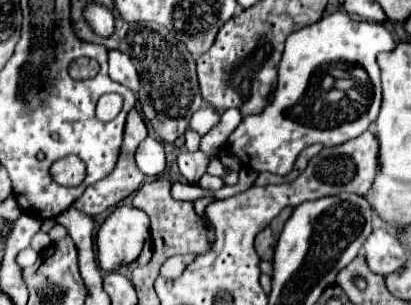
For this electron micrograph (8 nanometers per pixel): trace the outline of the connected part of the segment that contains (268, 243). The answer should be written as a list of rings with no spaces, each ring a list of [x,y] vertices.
[[[285,208],[285,210],[281,212],[281,218],[271,220],[271,224],[257,234],[257,238],[255,238],[255,248],[257,248],[257,254],[259,254],[263,260],[267,260],[267,262],[273,260],[275,242],[277,242],[281,230],[283,230],[283,224],[289,220],[291,212],[293,212],[293,208]]]

